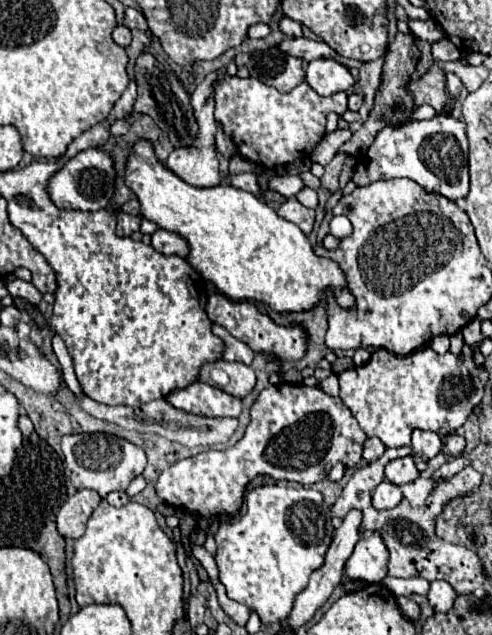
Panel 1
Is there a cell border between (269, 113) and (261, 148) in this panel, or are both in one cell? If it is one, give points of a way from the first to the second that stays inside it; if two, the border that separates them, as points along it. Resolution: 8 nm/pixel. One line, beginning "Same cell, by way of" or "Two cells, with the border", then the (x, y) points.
Same cell, by way of (275, 135)

